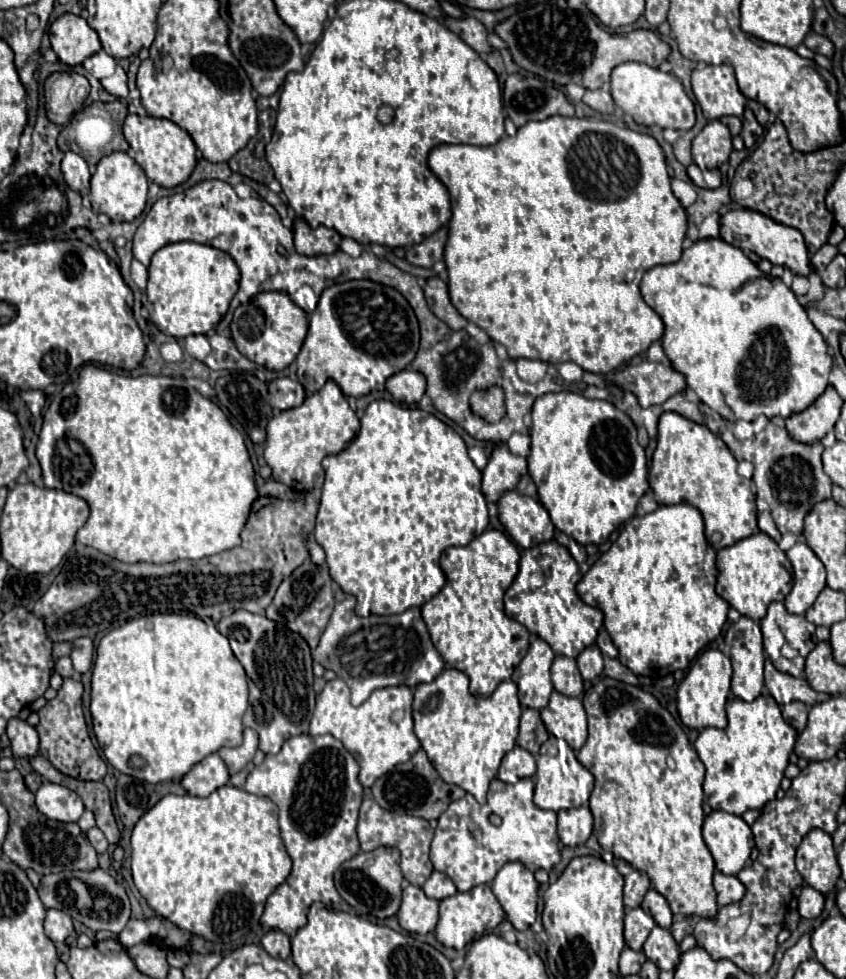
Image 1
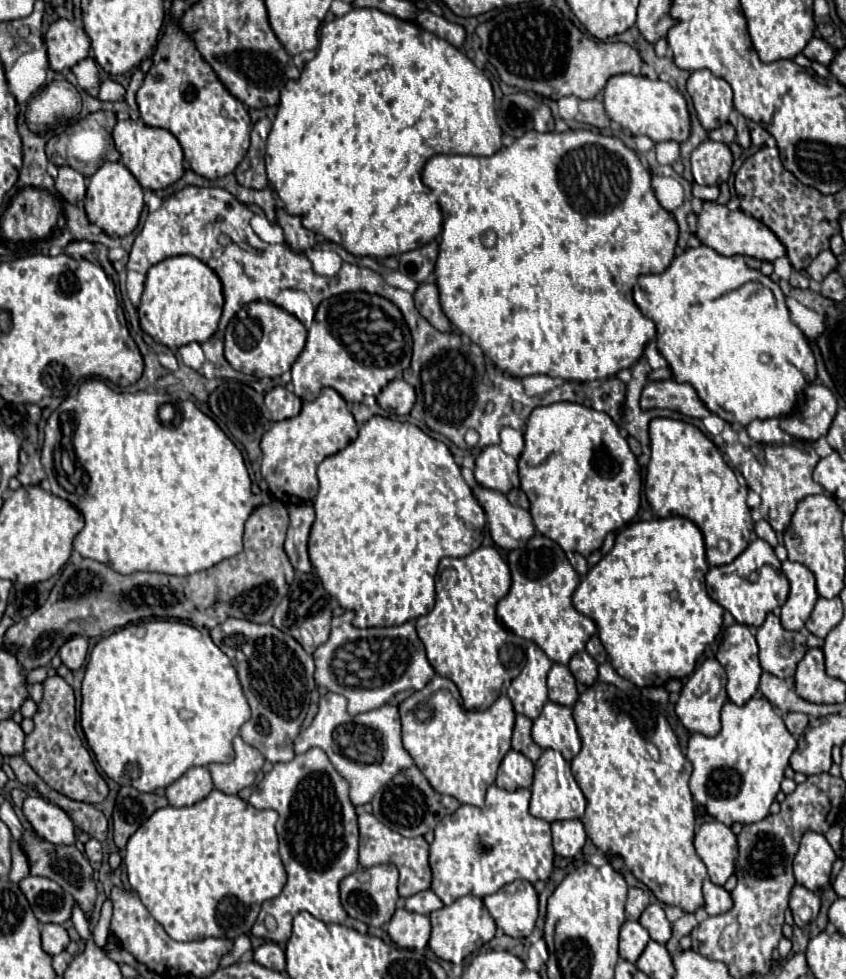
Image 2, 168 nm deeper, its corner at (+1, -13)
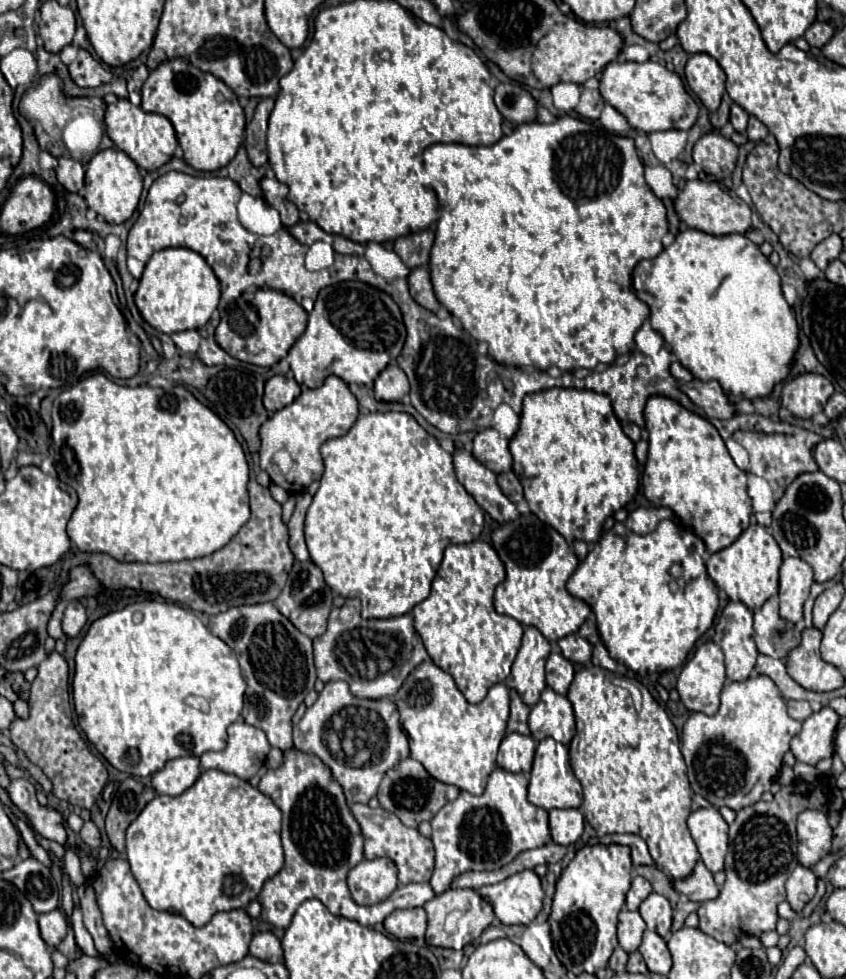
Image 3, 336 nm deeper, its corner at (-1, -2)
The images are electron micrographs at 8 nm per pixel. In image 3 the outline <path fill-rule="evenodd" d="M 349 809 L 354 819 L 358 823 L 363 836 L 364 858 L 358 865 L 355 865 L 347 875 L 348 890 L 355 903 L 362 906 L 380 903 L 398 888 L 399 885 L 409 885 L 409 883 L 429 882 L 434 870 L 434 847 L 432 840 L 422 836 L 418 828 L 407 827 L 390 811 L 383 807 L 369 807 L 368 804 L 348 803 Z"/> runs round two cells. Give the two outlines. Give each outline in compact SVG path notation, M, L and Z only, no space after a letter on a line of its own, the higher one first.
M348 803L354 819L363 836L364 858L372 860L386 857L395 863L399 885L429 882L434 870L434 847L432 840L422 836L418 828L407 827L390 811L383 807L369 807L368 804Z
M386 857L365 858L348 872L347 884L350 896L358 905L380 903L399 886L396 865Z

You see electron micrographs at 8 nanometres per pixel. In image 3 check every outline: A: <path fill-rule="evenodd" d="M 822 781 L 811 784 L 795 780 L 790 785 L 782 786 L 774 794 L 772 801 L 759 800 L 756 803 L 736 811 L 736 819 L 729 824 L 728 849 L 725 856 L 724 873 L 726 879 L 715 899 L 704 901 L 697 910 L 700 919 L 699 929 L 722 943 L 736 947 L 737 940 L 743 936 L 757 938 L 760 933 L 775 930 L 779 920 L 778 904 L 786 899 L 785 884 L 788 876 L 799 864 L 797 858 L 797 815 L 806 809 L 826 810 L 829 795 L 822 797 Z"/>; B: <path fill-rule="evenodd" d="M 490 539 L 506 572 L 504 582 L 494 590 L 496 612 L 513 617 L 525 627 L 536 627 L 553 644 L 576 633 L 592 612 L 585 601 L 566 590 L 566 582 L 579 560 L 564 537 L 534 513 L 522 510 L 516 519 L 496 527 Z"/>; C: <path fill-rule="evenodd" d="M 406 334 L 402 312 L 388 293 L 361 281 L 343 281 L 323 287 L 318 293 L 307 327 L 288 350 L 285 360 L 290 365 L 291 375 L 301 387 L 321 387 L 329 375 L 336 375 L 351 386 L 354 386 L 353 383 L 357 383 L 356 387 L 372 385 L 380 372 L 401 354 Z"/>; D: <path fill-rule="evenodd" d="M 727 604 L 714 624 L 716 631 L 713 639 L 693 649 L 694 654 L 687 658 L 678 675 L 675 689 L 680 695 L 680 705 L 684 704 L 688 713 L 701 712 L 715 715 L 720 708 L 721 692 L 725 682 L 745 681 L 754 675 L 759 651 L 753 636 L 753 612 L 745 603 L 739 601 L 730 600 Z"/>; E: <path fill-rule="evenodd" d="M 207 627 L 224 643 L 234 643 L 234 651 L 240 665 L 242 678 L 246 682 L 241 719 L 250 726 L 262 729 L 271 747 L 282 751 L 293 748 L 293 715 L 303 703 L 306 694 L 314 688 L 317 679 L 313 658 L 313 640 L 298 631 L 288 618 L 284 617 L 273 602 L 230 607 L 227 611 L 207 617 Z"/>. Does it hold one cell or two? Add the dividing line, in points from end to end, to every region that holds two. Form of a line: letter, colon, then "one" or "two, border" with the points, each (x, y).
A: one
B: one
C: one
D: two, border (712, 640), (718, 645), (724, 656), (724, 670), (728, 680)
E: one

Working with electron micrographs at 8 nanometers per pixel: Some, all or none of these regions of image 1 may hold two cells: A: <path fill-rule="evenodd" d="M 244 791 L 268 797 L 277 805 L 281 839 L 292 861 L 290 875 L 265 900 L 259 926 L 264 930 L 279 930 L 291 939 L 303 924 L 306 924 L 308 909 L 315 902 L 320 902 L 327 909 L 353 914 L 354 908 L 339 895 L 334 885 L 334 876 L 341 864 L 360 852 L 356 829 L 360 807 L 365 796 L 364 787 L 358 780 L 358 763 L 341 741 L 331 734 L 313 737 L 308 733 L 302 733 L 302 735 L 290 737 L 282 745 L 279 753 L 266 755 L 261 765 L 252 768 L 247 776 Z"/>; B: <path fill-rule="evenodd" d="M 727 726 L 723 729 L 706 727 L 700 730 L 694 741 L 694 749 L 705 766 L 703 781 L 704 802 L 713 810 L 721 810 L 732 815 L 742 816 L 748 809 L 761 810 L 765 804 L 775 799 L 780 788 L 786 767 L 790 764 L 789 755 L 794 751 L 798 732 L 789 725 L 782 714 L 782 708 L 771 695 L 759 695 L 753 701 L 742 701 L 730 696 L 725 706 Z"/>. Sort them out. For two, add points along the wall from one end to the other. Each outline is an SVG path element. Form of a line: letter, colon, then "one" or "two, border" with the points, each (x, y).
A: one
B: one

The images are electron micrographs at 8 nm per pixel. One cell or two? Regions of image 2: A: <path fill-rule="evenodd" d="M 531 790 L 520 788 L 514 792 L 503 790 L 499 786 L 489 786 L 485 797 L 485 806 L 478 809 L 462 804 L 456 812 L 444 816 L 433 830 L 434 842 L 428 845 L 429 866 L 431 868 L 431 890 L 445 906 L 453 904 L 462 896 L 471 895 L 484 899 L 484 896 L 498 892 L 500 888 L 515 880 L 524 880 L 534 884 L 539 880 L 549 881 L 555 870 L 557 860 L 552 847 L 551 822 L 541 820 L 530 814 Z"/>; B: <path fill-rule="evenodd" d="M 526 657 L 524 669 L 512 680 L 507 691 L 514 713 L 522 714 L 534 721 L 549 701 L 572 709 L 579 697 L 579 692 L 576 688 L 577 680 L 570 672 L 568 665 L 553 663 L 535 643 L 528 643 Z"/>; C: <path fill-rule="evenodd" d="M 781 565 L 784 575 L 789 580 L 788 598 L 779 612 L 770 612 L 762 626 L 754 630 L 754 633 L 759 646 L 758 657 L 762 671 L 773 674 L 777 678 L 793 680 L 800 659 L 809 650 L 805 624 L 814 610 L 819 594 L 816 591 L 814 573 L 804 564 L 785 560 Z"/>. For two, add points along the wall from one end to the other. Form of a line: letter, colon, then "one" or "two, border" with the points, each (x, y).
A: one
B: two, border (553, 663), (547, 671), (546, 677), (549, 700)
C: two, border (778, 612), (779, 620), (786, 629), (804, 630)

